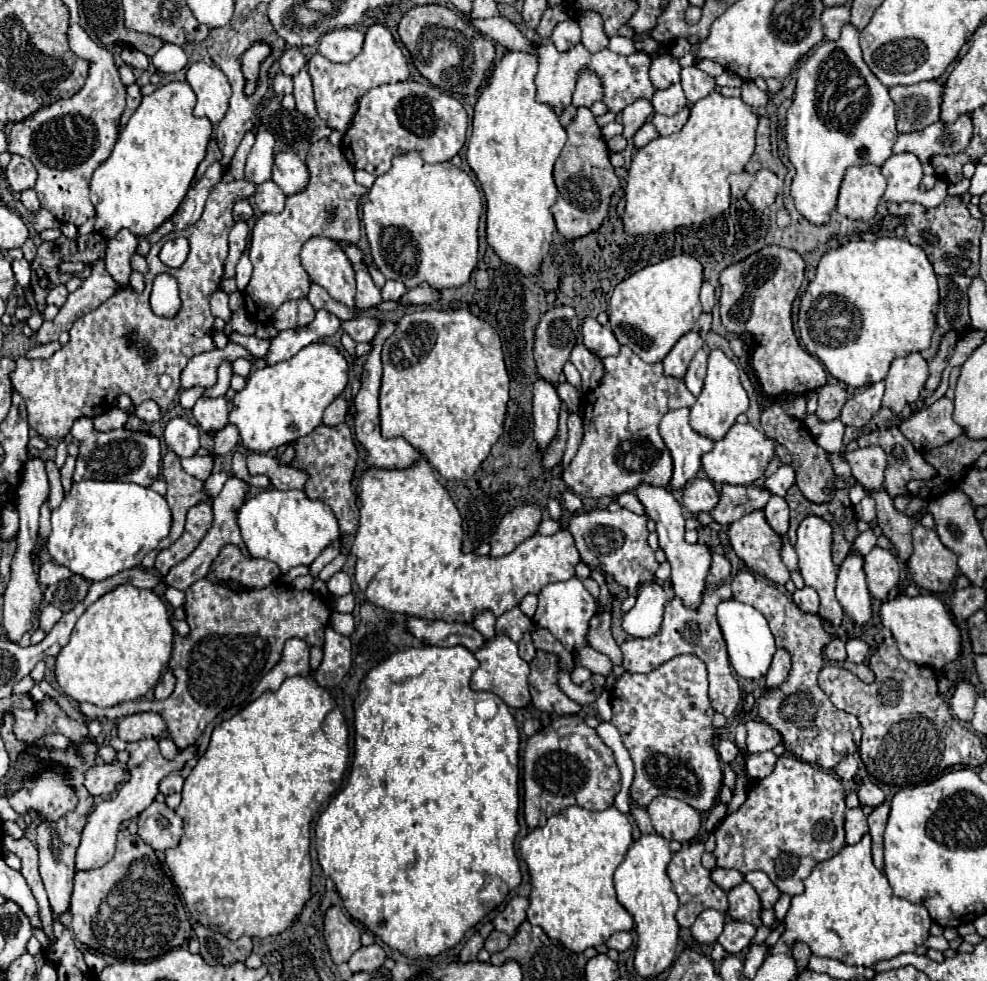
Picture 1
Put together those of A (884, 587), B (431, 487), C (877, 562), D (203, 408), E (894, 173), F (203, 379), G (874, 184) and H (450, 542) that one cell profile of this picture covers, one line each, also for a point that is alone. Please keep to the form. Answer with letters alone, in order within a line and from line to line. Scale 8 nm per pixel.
A C
B H
D
E
F
G

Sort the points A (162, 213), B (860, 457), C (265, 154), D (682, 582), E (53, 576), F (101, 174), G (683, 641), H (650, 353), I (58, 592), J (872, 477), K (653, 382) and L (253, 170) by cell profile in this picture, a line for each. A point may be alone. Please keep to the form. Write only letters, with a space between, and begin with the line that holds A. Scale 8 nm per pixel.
A F
B J
C L
D
E
G
H
I
K

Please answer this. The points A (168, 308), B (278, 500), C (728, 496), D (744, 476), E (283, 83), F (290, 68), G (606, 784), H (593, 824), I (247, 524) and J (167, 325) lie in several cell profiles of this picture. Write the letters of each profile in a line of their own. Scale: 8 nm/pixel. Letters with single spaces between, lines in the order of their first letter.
A
B I
C
D
E
F
G
H
J

